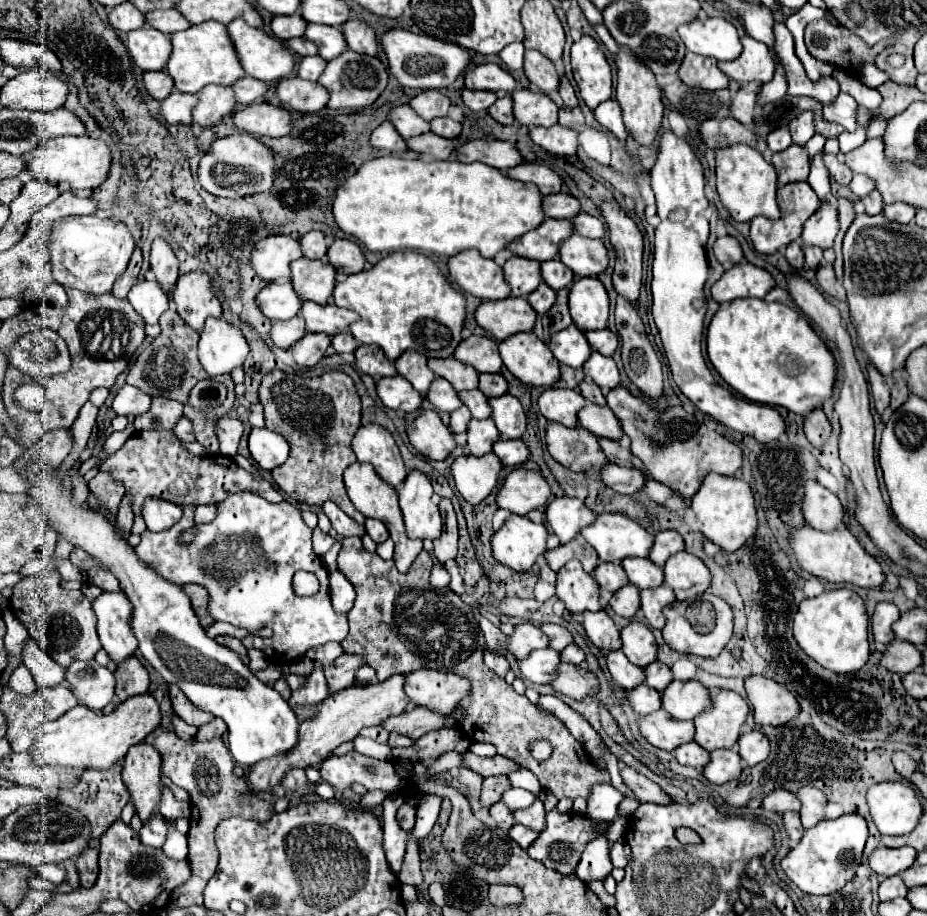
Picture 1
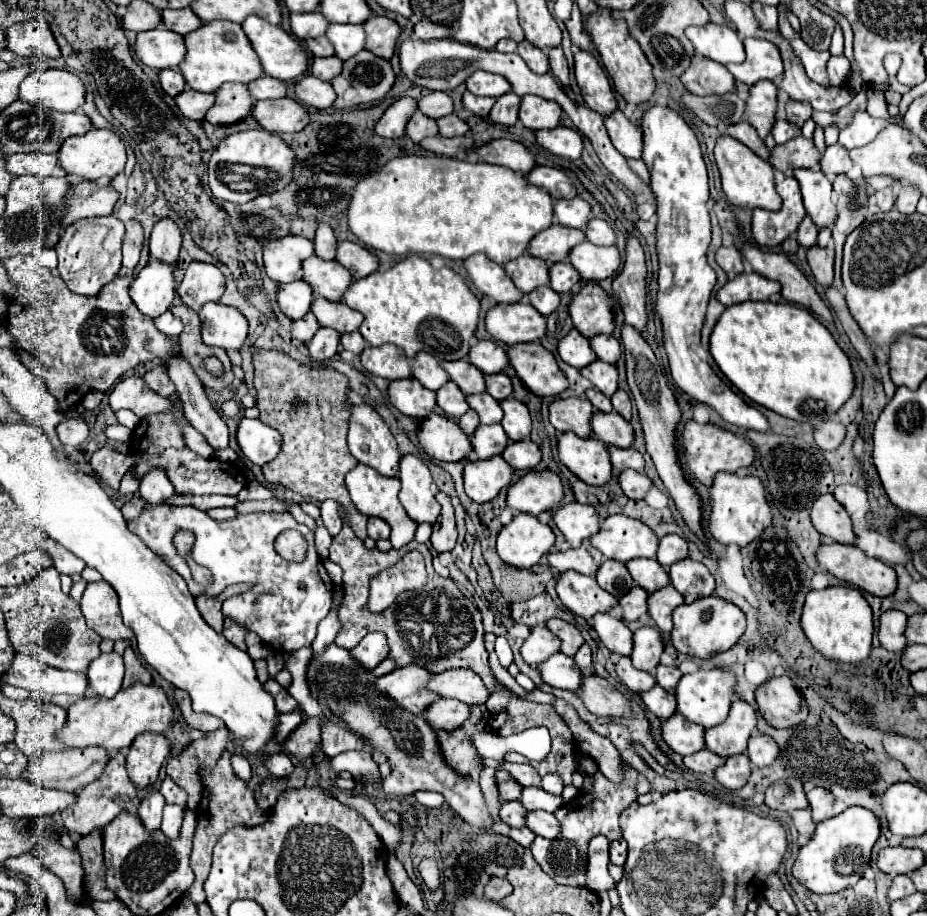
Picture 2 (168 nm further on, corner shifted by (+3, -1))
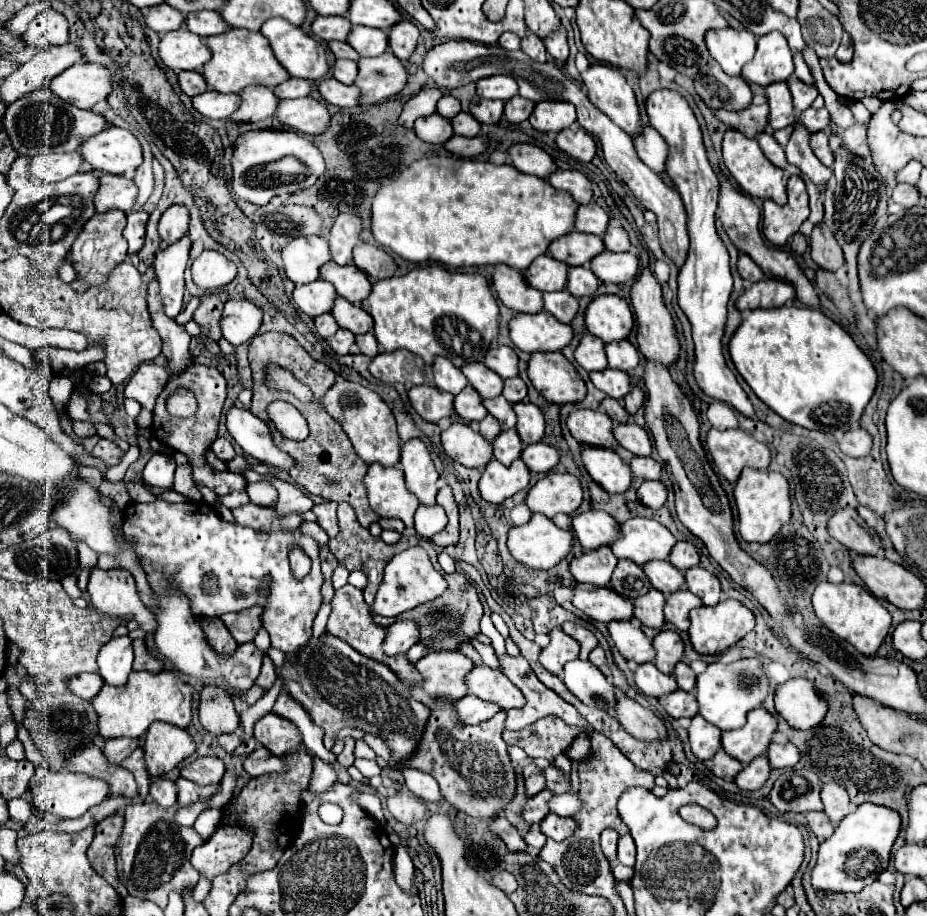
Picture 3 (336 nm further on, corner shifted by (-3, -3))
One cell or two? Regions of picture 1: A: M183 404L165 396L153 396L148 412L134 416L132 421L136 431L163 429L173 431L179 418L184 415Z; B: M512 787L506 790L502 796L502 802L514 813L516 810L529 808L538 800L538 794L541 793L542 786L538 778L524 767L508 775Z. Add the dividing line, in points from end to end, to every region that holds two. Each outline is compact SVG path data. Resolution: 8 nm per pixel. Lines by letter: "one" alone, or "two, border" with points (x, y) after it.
A: one
B: two, border (512, 787), (524, 788), (537, 795)

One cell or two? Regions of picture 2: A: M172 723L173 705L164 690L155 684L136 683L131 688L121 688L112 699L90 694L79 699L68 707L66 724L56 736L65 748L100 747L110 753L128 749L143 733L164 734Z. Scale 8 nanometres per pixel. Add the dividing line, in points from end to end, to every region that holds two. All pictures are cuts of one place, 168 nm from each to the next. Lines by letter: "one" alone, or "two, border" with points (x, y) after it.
A: one

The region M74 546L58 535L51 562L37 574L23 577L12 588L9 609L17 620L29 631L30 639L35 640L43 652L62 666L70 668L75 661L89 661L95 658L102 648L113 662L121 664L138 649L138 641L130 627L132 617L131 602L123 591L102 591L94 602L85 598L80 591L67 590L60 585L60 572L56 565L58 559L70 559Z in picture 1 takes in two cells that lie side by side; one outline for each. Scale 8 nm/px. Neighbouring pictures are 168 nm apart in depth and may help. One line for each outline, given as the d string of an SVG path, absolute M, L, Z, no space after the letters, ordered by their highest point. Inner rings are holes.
M58 535L51 562L37 574L23 577L12 588L9 609L17 620L29 631L30 639L35 640L43 652L62 666L70 668L75 661L89 661L95 658L101 649L101 641L96 630L97 616L93 613L92 602L80 591L67 590L60 585L60 572L56 565L58 559L70 559L74 546Z
M102 591L92 602L93 613L97 616L96 630L102 648L113 662L121 664L138 649L138 641L130 627L132 617L131 602L123 591Z

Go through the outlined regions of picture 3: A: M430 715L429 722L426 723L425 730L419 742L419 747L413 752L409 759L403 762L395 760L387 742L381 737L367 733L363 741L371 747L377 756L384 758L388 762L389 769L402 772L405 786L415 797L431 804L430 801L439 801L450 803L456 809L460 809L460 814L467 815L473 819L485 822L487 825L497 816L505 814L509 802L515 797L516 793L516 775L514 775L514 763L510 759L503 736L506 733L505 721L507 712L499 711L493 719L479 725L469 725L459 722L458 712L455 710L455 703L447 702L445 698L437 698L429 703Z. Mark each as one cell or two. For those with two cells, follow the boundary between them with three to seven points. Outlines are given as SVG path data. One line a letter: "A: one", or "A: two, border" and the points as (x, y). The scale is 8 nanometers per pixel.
A: two, border (401, 771), (405, 767), (414, 767), (429, 772), (437, 782), (439, 793), (443, 800)

